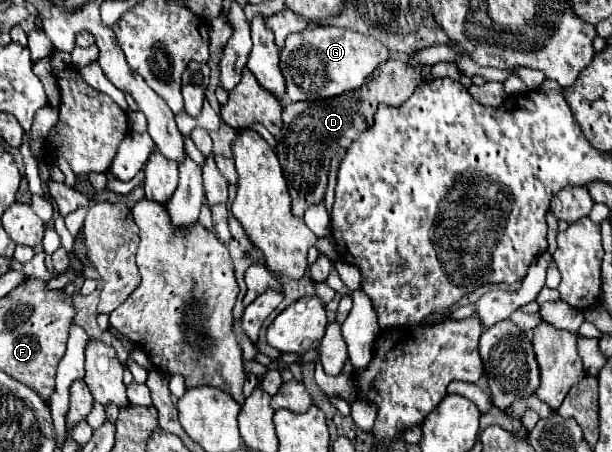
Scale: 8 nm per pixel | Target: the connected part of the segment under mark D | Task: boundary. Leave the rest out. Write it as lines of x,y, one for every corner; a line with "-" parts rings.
388,58
380,64
372,76
358,88
328,100
314,100
314,102
290,102
284,112
284,126
282,138
276,146
276,156
280,160
284,178
290,188
292,196
292,214
304,216
304,210
310,204
316,204
324,198
326,180
328,180
328,166
338,150
346,150
360,132
372,126
376,108
380,104
400,106
404,104
414,88
422,82
420,78
422,66
408,64
400,58

